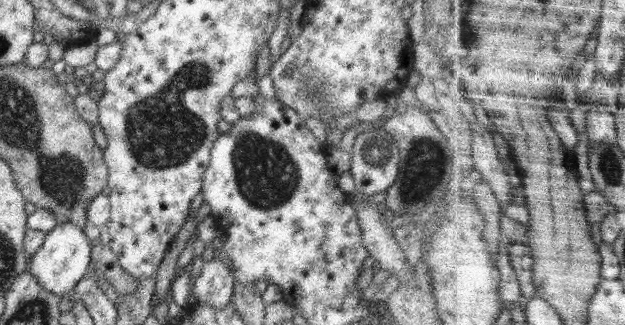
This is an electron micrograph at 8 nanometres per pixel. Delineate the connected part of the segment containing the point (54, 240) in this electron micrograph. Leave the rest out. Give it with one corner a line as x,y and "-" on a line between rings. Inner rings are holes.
64,222
45,234
44,243
29,260
28,272
44,285
44,289
62,297
90,272
92,250
93,246
83,228

